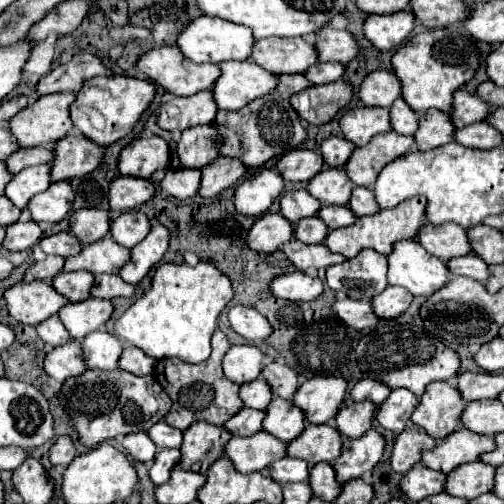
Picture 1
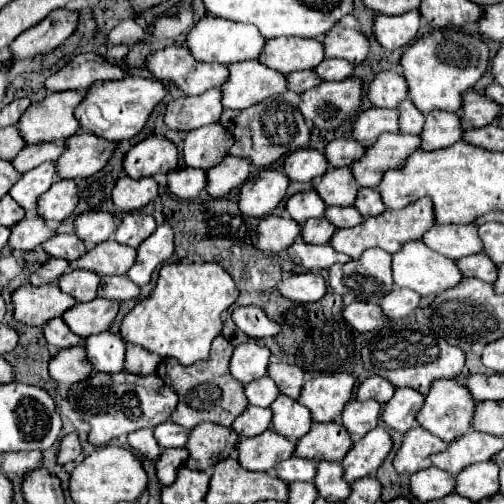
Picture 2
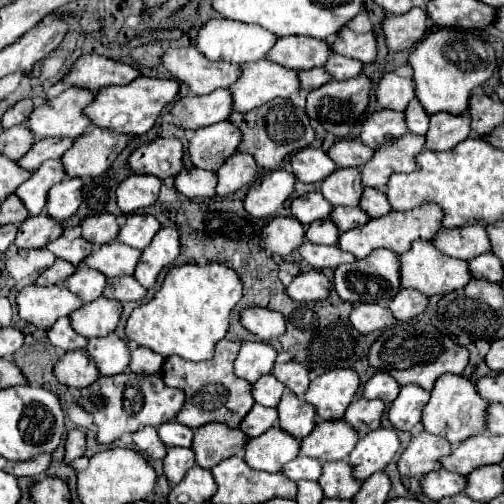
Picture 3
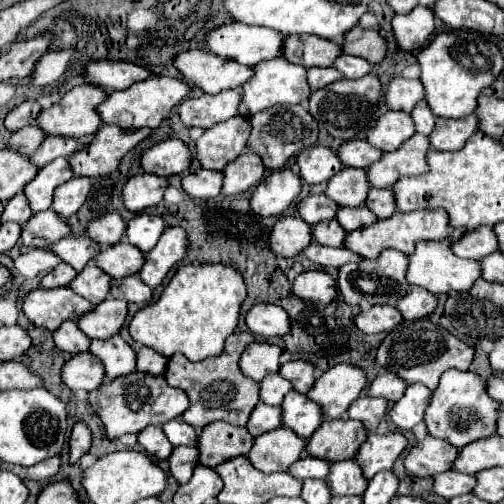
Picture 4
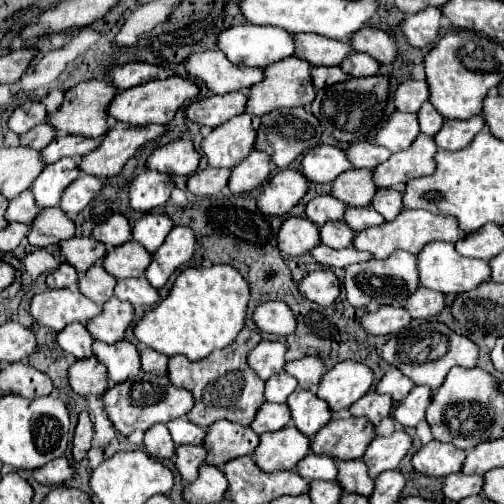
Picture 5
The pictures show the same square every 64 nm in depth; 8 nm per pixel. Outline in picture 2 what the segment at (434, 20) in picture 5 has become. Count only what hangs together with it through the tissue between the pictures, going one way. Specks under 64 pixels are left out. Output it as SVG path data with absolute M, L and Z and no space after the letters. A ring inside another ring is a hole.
M410 10L402 16L380 14L374 22L374 36L386 50L398 50L412 44L420 30L420 12Z

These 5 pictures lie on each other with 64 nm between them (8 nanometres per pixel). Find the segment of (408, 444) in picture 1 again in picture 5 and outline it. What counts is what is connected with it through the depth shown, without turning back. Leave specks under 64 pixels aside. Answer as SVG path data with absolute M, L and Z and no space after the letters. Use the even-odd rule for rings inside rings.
M432 440L414 454L412 464L416 472L444 478L460 470L460 464L464 464L464 456L466 452L456 448L454 444L442 444L438 440Z

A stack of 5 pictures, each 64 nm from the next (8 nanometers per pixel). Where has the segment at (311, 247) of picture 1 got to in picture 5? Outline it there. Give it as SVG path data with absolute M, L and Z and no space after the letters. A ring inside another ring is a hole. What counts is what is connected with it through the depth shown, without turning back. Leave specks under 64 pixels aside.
M318 244L316 248L312 248L310 254L316 258L316 262L320 262L322 266L328 266L328 268L346 268L354 262L366 262L372 258L370 252L360 252L354 246L344 248L344 250L334 250L324 244Z

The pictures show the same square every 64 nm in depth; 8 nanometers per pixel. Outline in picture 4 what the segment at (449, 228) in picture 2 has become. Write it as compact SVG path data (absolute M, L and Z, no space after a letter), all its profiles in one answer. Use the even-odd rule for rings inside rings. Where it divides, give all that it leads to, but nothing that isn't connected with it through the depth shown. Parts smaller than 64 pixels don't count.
M480 226L472 232L466 232L462 238L458 238L452 244L452 250L460 258L482 260L484 256L498 250L498 240L496 240L496 234L490 226Z

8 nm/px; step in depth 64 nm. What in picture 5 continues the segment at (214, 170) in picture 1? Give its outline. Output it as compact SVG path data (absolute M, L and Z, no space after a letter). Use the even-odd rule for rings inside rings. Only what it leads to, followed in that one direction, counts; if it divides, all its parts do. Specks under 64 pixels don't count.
M254 150L242 164L232 168L230 176L230 192L232 194L248 194L270 180L274 174L274 166L268 160L266 152Z

